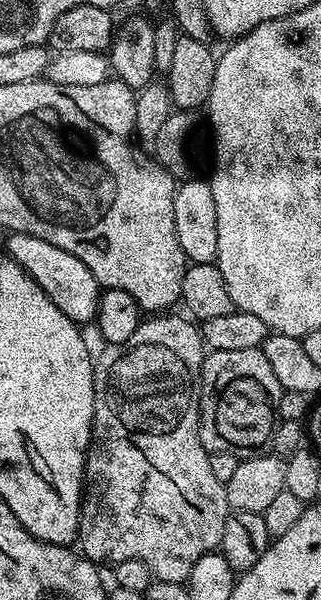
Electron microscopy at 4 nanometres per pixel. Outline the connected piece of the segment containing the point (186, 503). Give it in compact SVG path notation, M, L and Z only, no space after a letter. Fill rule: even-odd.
M171 315L140 320L137 331L125 343L107 345L104 353L94 358L95 419L91 422L91 444L87 447L77 545L89 561L118 563L137 559L148 565L158 580L183 583L201 555L219 549L229 506L227 487L213 475L209 468L211 454L199 438L203 335L194 320L167 316Z

